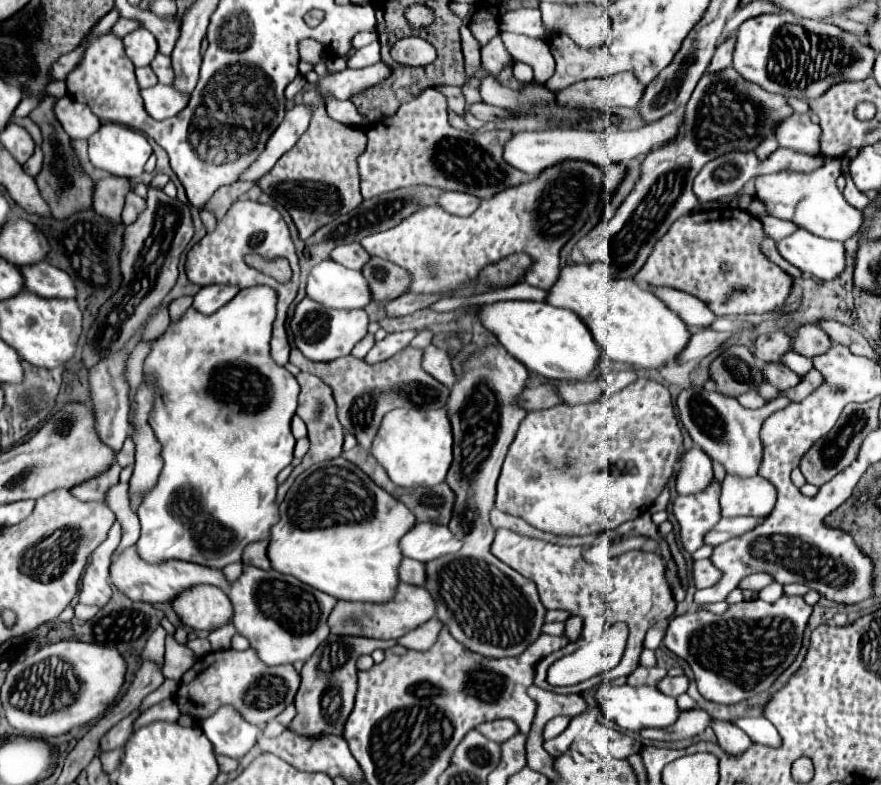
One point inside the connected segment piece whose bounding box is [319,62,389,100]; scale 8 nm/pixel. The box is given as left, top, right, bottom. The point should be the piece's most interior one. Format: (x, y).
(344, 84)

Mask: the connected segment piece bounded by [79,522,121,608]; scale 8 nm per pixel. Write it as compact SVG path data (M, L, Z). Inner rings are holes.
M113 524L109 530L109 536L105 542L101 542L95 552L91 554L91 560L81 576L81 594L79 602L81 604L95 604L95 606L105 606L111 598L111 586L109 586L109 566L111 566L111 556L121 540L121 524Z

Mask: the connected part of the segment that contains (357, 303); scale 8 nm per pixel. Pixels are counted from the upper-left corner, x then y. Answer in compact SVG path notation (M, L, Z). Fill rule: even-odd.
M323 260L319 264L315 264L307 276L307 296L315 302L321 302L329 308L363 308L371 302L371 292L369 286L365 282L365 278L361 276L361 272L349 270L333 260Z

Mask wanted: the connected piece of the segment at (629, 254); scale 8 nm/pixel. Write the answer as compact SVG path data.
M733 66L725 68L725 72L705 72L685 104L679 134L669 146L663 144L663 148L645 156L641 180L635 190L619 206L613 220L609 220L597 244L579 244L579 248L573 250L573 262L603 262L611 268L615 280L633 278L671 224L699 208L699 200L691 190L697 172L717 156L755 150L765 138L773 138L777 124L791 114L793 108L781 94L765 92L745 80Z

